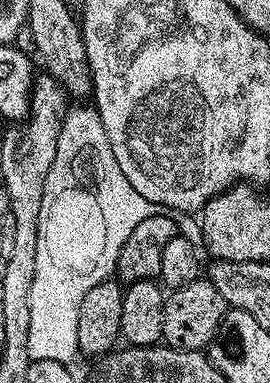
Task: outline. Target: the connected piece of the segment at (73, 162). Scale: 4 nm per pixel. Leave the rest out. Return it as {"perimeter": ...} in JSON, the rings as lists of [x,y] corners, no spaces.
{"perimeter":[[[87,102],[76,104],[79,104],[76,108],[75,105],[68,107],[65,122],[61,122],[61,134],[57,134],[57,158],[53,158],[49,178],[45,178],[45,194],[41,198],[41,214],[37,218],[36,273],[31,295],[35,302],[35,326],[39,326],[39,360],[61,361],[68,366],[80,353],[77,318],[81,302],[93,286],[116,275],[121,248],[129,234],[133,234],[145,218],[161,212],[159,205],[149,202],[145,194],[137,194],[137,190],[133,190],[133,182],[129,182],[121,166],[117,166],[99,111]]]}

